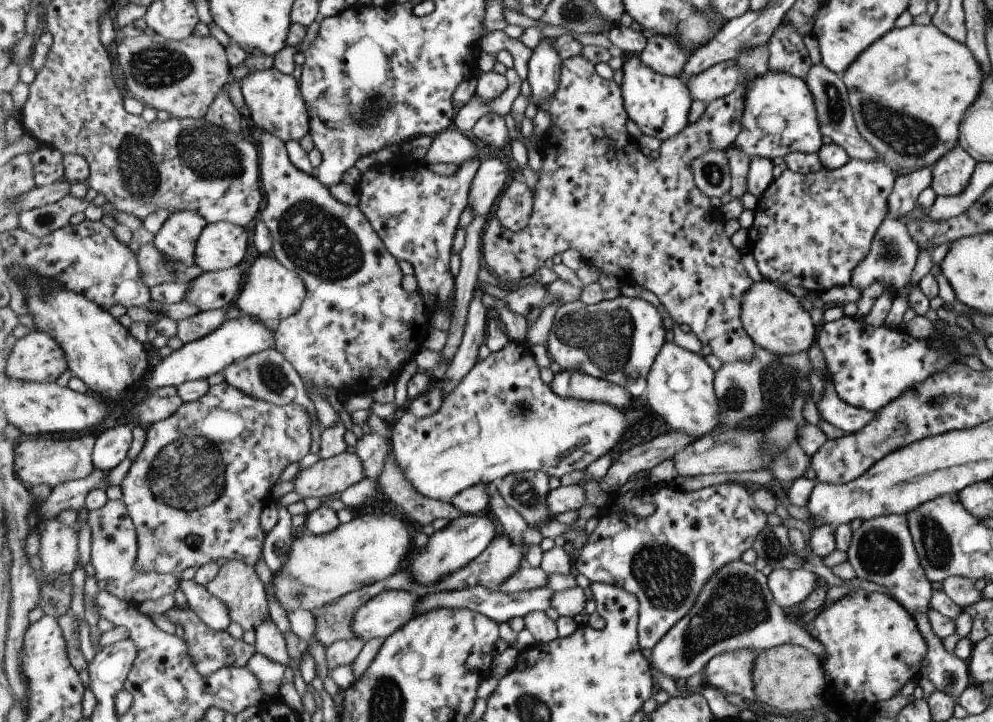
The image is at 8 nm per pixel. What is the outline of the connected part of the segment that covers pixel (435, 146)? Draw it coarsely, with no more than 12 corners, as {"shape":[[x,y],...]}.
{"shape":[[461,129],[432,138],[426,164],[461,167],[480,159],[475,142]]}

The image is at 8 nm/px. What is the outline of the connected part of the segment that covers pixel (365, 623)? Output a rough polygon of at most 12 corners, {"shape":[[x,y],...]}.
{"shape":[[384,590],[352,618],[354,638],[387,639],[416,614],[420,596]]}

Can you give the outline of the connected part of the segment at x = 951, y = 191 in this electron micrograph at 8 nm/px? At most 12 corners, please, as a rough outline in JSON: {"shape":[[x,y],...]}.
{"shape":[[956,144],[930,166],[936,196],[969,182],[974,158]]}

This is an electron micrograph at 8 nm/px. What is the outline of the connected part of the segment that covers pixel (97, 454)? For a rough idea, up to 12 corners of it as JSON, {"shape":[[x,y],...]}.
{"shape":[[129,424],[101,431],[92,457],[108,473],[133,448]]}

